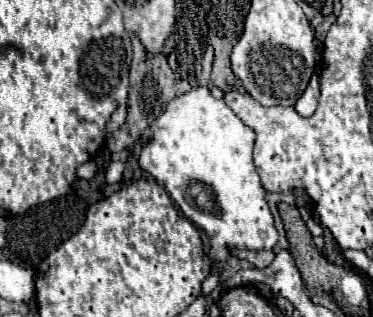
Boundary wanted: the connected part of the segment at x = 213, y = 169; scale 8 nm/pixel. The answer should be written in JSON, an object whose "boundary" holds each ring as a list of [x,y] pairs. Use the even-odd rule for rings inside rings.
{"boundary":[[[208,87],[190,89],[168,103],[150,133],[152,141],[142,147],[138,163],[210,239],[210,273],[224,271],[230,249],[274,249],[278,231],[252,161],[254,129],[246,127],[224,99],[214,99]]]}

